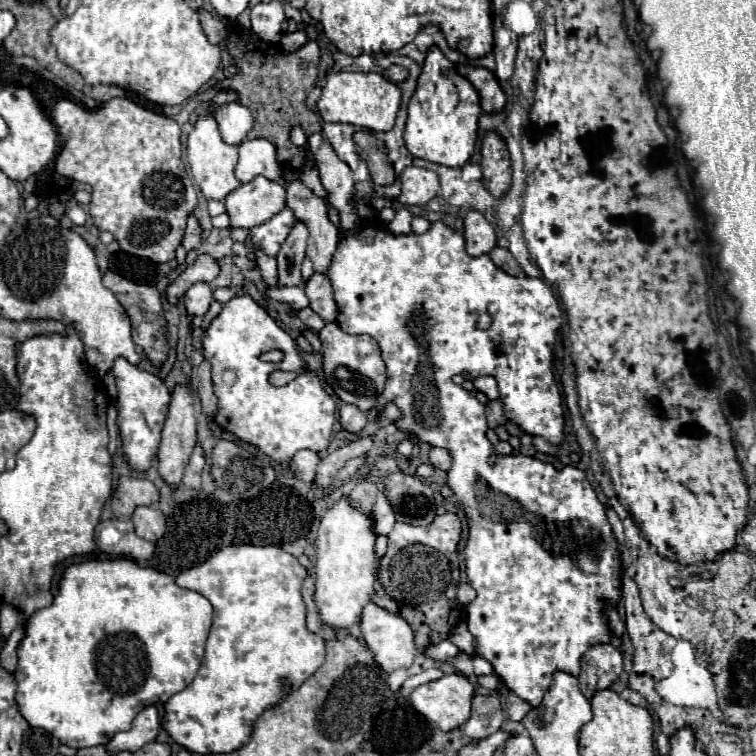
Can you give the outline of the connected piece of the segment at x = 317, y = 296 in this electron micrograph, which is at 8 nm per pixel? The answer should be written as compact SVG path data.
M314 274L306 284L306 294L310 298L310 308L324 320L334 322L338 316L336 300L332 296L332 284L326 274Z

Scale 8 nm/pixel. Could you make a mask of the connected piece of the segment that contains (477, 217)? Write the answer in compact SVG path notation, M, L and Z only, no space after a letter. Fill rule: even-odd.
M468 210L464 216L464 238L470 256L488 254L496 246L496 232L478 210Z

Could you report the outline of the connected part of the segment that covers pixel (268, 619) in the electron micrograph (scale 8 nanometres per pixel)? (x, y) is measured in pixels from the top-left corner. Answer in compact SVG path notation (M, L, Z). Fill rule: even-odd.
M236 544L236 546L224 546L220 548L214 556L210 556L206 562L178 574L176 578L176 584L180 588L188 588L192 592L198 592L202 594L204 598L210 600L212 608L214 608L214 614L212 614L212 628L210 628L210 634L208 634L208 640L206 640L206 650L204 650L204 658L202 658L202 664L200 664L200 670L196 674L196 678L192 680L192 684L188 684L188 688L184 688L182 692L176 692L166 704L164 704L164 718L162 718L162 726L164 730L172 736L174 742L182 744L186 750L190 752L196 752L196 754L212 754L212 752L234 752L236 748L242 748L244 744L248 744L250 740L250 734L252 734L252 724L256 722L256 718L266 710L266 708L274 708L278 706L290 692L294 692L296 688L302 686L302 682L306 678L310 678L324 662L324 640L312 632L306 630L306 624L304 624L304 618L306 618L306 608L304 608L304 602L302 602L302 596L300 596L300 588L302 588L302 582L304 578L308 576L306 568L300 566L298 558L284 552L280 546L252 546L252 544ZM282 686L288 686L290 690L288 692L282 692Z

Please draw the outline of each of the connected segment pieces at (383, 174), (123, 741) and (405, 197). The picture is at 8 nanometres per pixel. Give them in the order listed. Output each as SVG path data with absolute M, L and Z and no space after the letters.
M360 130L354 134L354 142L358 144L358 148L362 150L362 160L368 164L368 170L370 170L370 178L376 186L386 186L386 184L392 184L396 180L396 174L394 174L394 168L392 168L392 162L388 160L386 156L386 146L384 142L376 140L374 134L366 132L366 130Z
M146 706L140 710L132 722L132 728L126 732L118 732L108 744L106 750L108 754L120 754L120 752L136 752L144 744L156 740L160 728L158 720L158 710L156 706Z
M406 166L400 174L400 182L402 182L402 194L398 196L398 200L402 204L426 206L440 192L440 180L436 172L424 168Z

